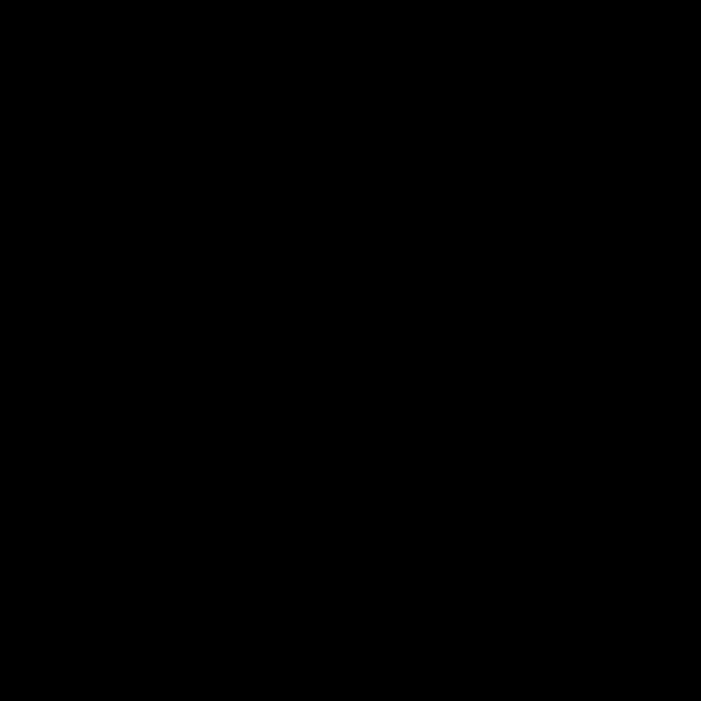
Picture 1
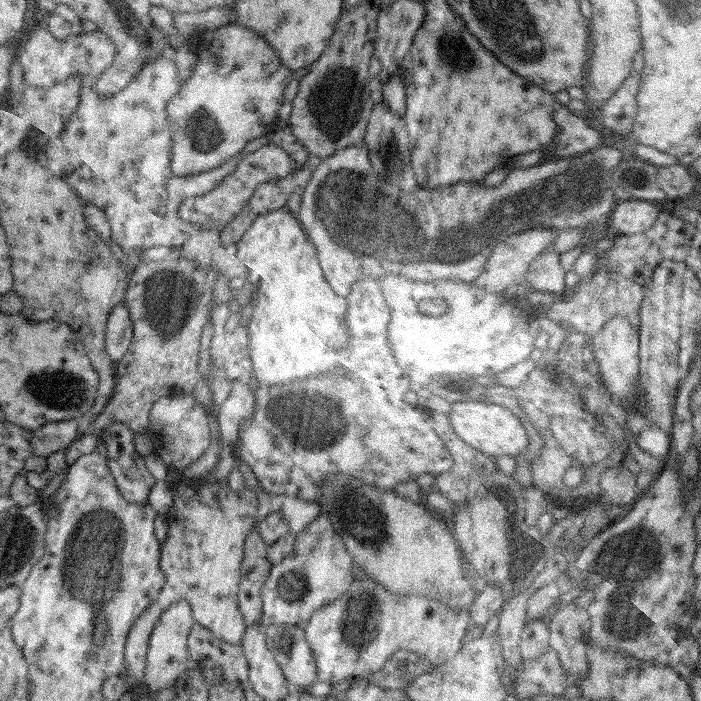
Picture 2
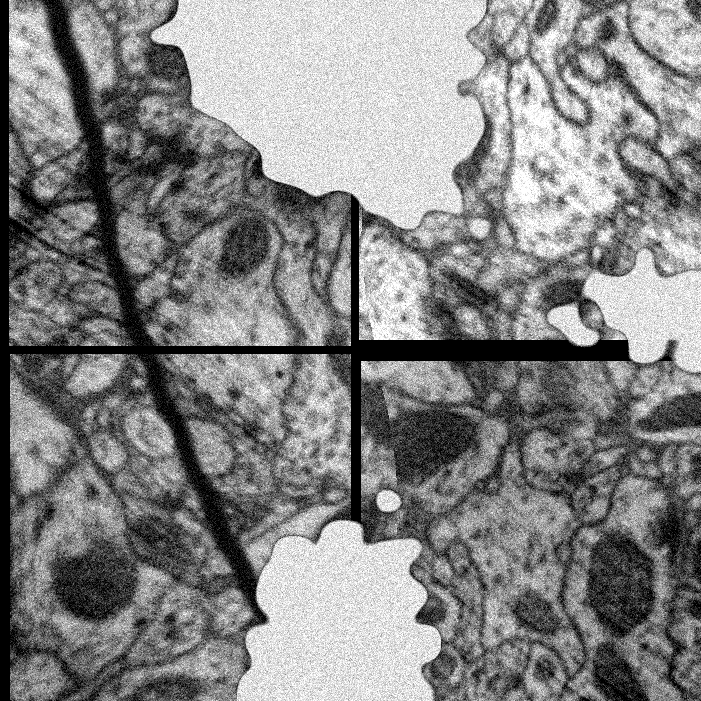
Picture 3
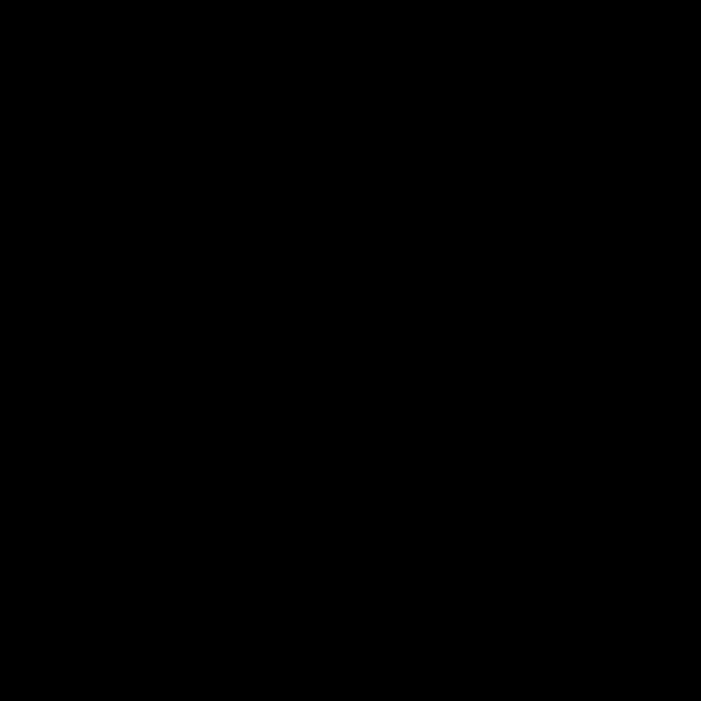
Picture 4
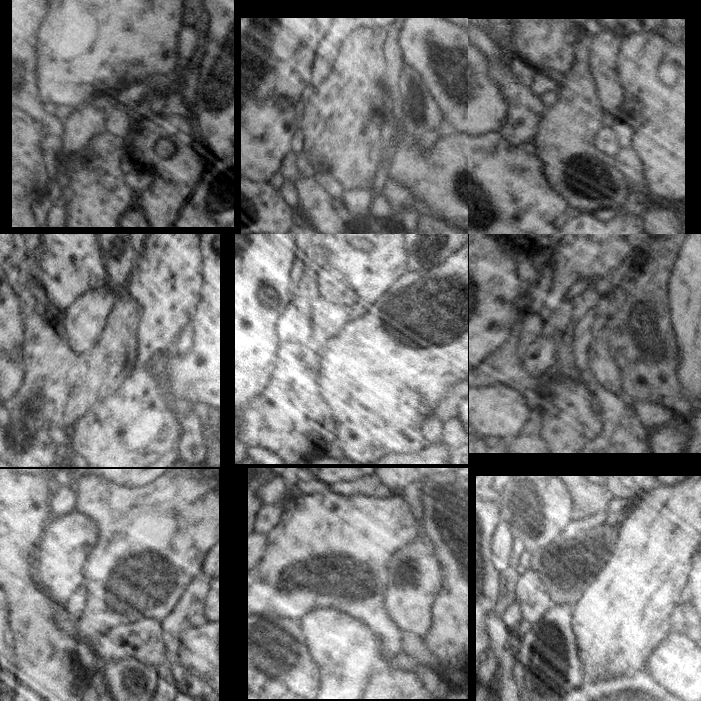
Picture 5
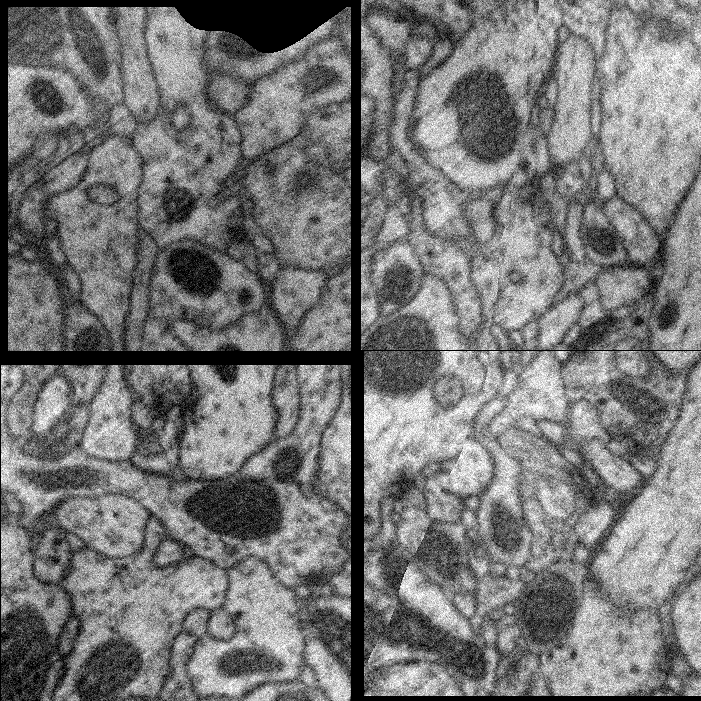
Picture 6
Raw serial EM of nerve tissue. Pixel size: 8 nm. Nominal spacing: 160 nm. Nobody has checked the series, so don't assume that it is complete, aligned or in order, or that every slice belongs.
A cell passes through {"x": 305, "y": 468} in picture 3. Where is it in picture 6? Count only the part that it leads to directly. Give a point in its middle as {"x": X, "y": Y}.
{"x": 268, "y": 512}

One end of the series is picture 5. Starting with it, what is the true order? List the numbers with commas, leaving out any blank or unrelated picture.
5, 6, 3, 2

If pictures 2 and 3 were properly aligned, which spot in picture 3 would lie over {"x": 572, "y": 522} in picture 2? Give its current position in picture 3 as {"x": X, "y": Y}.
{"x": 158, "y": 505}

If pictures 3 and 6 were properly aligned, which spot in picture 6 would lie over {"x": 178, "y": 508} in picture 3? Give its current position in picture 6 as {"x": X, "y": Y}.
{"x": 535, "y": 565}

